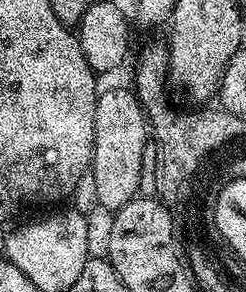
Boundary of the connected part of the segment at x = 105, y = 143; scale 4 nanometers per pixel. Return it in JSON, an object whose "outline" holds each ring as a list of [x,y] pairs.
{"outline":[[[130,87],[107,88],[98,93],[95,145],[89,171],[93,174],[93,183],[97,185],[97,204],[105,206],[110,212],[118,212],[121,206],[140,195],[141,191],[135,184],[142,184],[139,152],[142,152],[143,131],[147,125],[147,116]]]}

